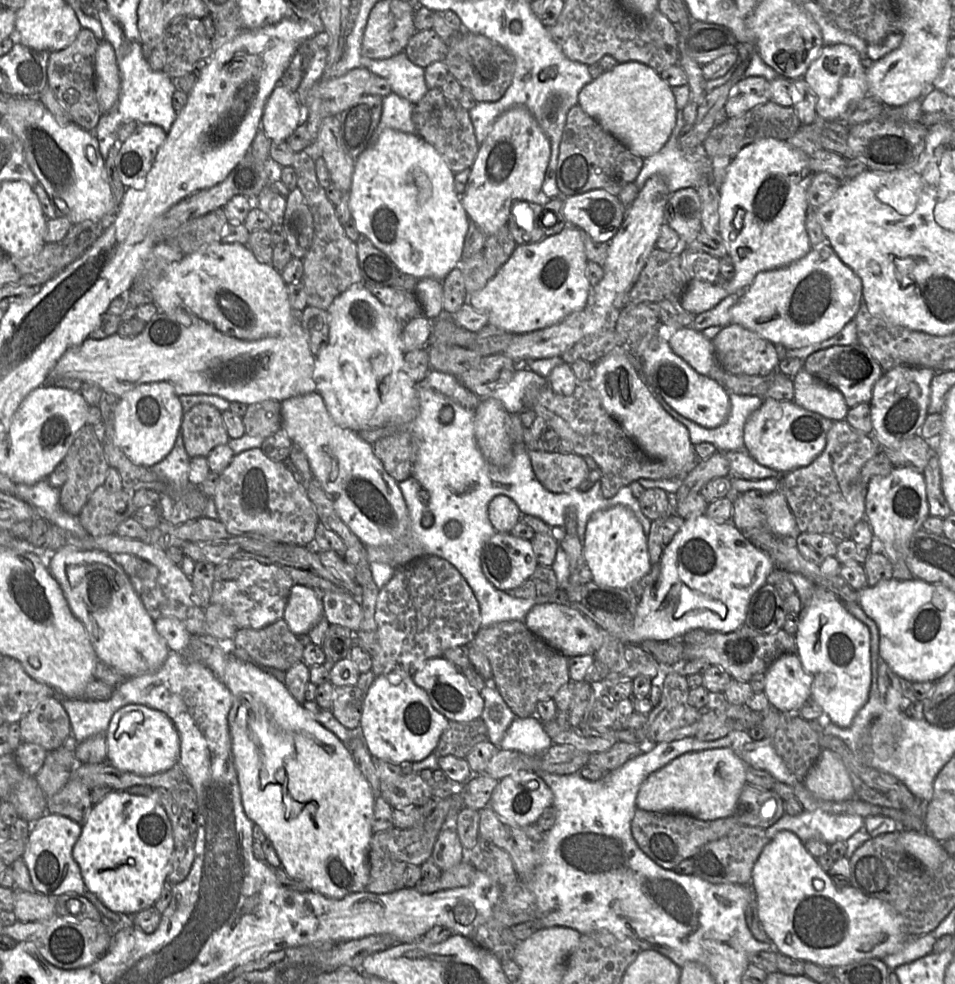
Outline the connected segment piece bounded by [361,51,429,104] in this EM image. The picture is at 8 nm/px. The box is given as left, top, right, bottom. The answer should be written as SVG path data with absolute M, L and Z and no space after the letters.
M403 51L385 59L371 59L362 55L361 66L385 78L393 93L413 104L429 90L424 77L425 68L412 63Z

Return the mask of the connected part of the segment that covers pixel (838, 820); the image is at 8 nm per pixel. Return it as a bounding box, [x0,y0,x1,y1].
[765,810,864,845]

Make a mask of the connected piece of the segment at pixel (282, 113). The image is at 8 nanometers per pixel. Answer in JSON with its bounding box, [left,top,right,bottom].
[261,84,302,142]

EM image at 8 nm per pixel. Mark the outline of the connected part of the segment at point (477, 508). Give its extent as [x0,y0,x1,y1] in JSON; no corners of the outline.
[359,384,651,627]

